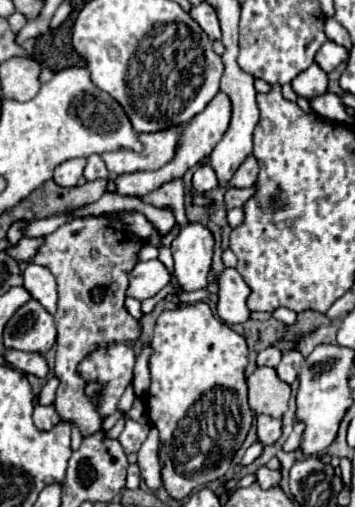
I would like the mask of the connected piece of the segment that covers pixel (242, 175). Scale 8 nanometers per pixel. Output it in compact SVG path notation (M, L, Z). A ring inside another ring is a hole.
M250 155L242 165L240 169L236 171L236 175L232 177L230 185L232 187L252 187L256 183L256 175L258 175L258 161Z

